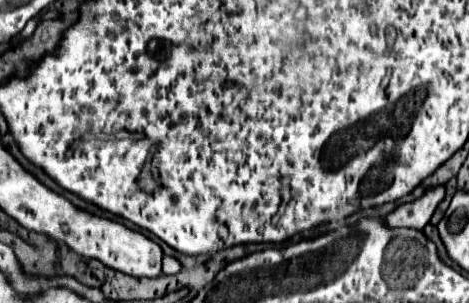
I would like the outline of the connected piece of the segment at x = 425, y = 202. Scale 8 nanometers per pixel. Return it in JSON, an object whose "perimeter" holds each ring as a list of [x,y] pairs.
{"perimeter":[[[433,187],[421,199],[397,207],[391,215],[387,215],[385,223],[391,229],[397,229],[397,227],[423,229],[429,223],[435,207],[443,197],[445,197],[445,187]]]}

